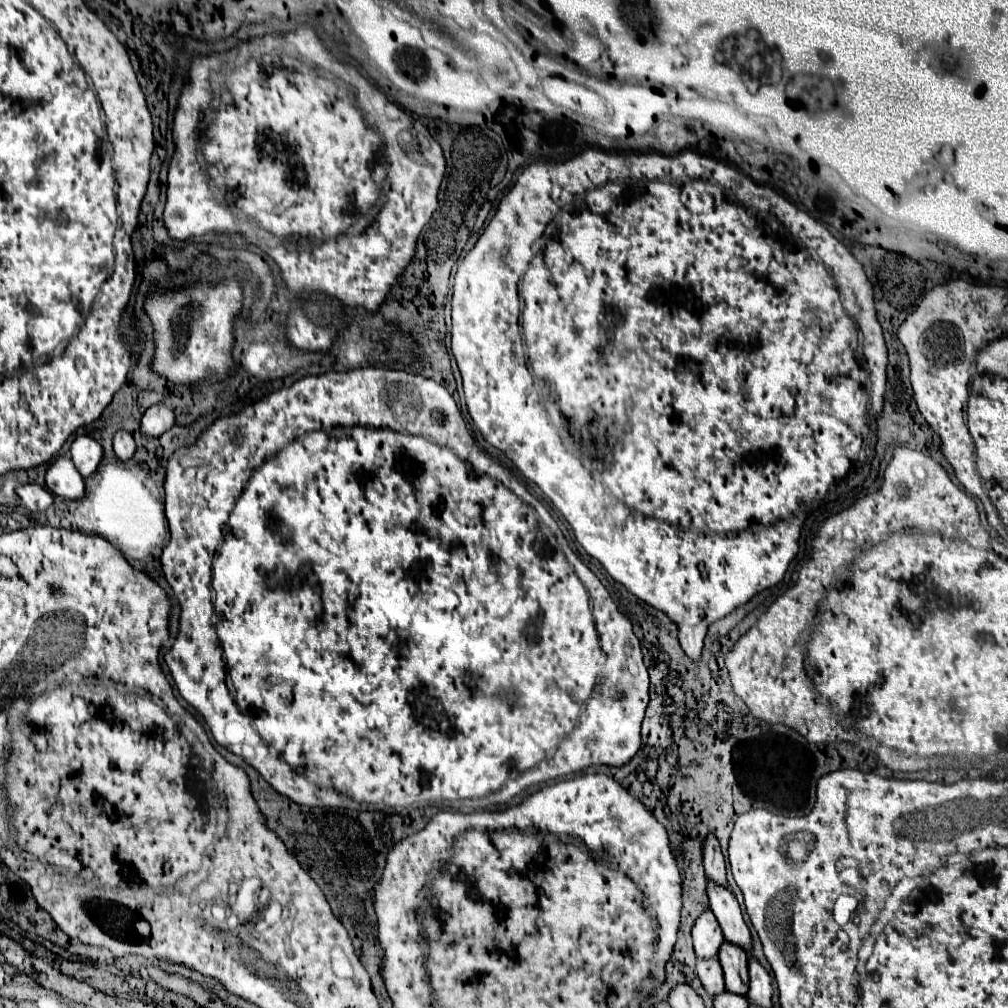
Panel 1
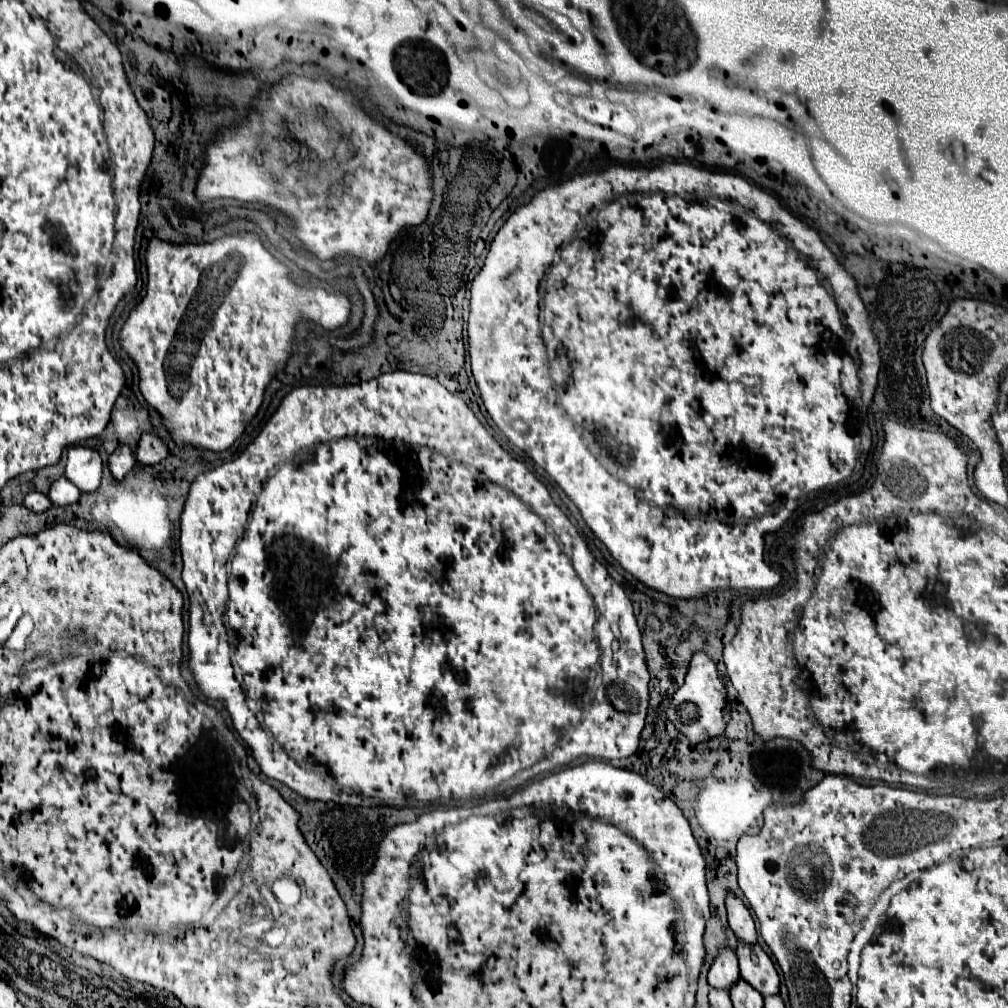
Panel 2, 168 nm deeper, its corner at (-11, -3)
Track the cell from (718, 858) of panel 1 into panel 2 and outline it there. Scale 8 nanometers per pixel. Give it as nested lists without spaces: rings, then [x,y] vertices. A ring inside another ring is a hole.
[[[730,894],[726,898],[726,908],[728,908],[728,924],[734,932],[734,936],[738,938],[738,942],[744,944],[756,944],[756,928],[754,928],[754,920],[746,908],[746,904],[736,898],[734,894]]]

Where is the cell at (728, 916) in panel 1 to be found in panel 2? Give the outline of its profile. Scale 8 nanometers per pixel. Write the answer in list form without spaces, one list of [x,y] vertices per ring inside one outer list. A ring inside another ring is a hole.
[[[738,942],[736,954],[740,958],[740,978],[744,982],[756,988],[762,996],[778,994],[778,988],[780,988],[778,972],[772,960],[768,958],[768,954],[758,944],[748,946],[748,944]]]

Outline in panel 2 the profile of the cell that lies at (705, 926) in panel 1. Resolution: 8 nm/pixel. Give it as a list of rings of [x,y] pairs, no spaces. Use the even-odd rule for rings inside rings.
[[[722,948],[720,956],[714,960],[714,964],[708,972],[708,984],[710,984],[710,988],[730,990],[738,980],[740,980],[738,958],[730,948]]]

